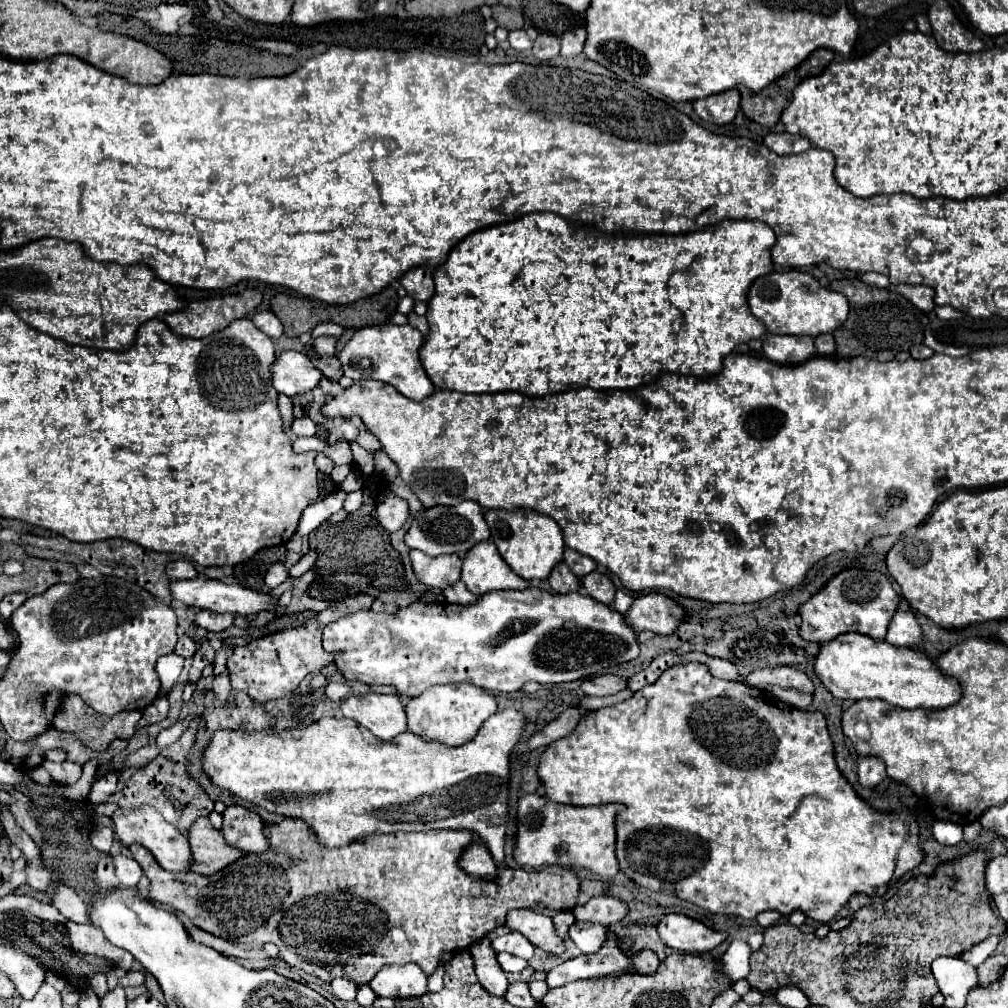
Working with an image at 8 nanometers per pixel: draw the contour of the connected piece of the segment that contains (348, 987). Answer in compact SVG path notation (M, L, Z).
M333 978L331 980L331 990L333 990L333 996L339 998L339 1000L355 1000L357 986L353 982L349 982L349 980Z

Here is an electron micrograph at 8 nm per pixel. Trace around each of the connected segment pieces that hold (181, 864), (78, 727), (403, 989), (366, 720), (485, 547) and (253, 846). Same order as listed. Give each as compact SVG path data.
M143 806L143 808L119 808L113 814L113 822L115 822L115 836L123 846L139 842L155 856L155 860L165 870L169 870L169 872L185 872L185 874L191 872L193 856L191 856L191 844L189 844L187 836L181 834L169 822L165 822L163 816L157 810L151 810L149 806Z
M69 694L61 700L61 706L59 710L55 712L55 718L53 718L53 726L57 730L63 730L63 732L73 732L79 736L79 740L89 746L91 750L105 750L109 746L111 740L115 738L131 738L135 734L135 724L139 722L141 718L141 710L131 710L131 712L119 712L115 716L103 716L103 714L97 714L91 706L87 706L83 702L81 696L75 696L75 694Z
M409 962L401 968L383 966L369 986L377 996L415 998L427 992L427 978L429 976L415 962Z
M363 694L341 702L341 712L371 730L379 740L391 740L407 730L405 706L397 696Z
M491 540L479 542L479 546L473 546L467 552L463 560L461 580L475 596L491 590L523 590L529 586L525 578L519 578L507 566L507 562L503 562L499 550L495 550L495 544Z
M227 806L223 812L223 836L225 840L251 854L261 854L269 850L269 840L263 832L263 820L259 814L243 806Z

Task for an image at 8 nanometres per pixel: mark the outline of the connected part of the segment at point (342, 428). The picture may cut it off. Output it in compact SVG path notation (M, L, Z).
M341 420L333 430L331 430L331 434L329 434L329 442L333 442L333 440L339 440L339 438L345 438L347 442L353 442L355 438L357 438L357 434L359 434L359 430L357 430L357 426L351 422L351 420Z

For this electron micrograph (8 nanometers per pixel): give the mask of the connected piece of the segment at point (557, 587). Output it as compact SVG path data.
M559 562L551 574L549 574L549 584L555 592L559 594L567 594L567 592L573 592L573 590L579 590L579 578L573 576L573 572L567 568L567 564Z

